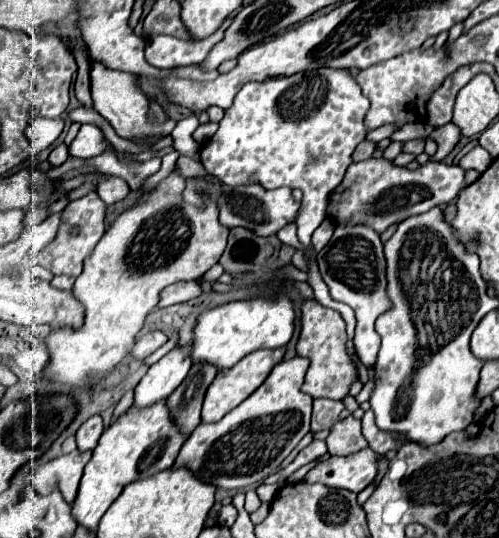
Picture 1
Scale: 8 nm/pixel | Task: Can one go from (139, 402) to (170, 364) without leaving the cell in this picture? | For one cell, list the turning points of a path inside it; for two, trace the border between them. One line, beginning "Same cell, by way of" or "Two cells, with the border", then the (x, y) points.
Same cell, by way of (155, 383)

